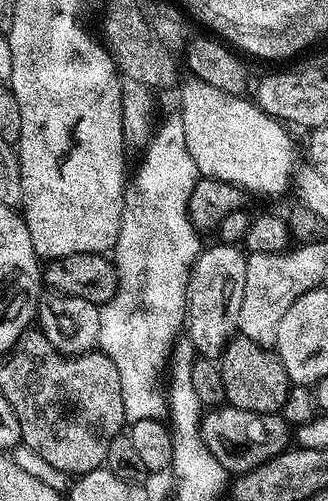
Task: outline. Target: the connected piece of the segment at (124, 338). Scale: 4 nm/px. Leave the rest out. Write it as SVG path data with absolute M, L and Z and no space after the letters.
M172 118L164 126L162 124L155 131L143 156L144 162L137 170L136 177L133 180L131 177L124 194L124 213L114 249L116 293L114 298L110 298L110 302L99 305L98 348L108 355L114 366L118 366L118 375L122 378L124 419L128 422L142 418L159 420L165 415L166 396L162 388L160 392L160 379L163 376L165 379L166 369L177 347L176 339L182 336L186 328L188 274L202 251L202 243L196 237L199 236L197 229L192 227L192 222L188 219L190 194L194 194L194 186L201 179L201 174L198 166L194 166L194 158L190 158L190 150L186 150L186 130L182 122L178 118Z

